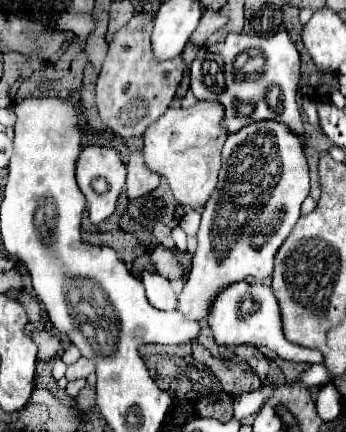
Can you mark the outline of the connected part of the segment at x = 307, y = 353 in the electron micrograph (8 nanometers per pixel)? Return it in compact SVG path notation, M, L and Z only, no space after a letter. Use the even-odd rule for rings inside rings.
M236 283L230 285L224 293L220 293L210 309L208 325L214 333L216 343L220 345L254 345L254 347L268 347L284 361L294 363L322 363L322 353L318 349L300 347L296 343L290 343L284 337L282 331L282 319L280 319L280 307L278 301L270 289L270 285L250 285L250 283Z

